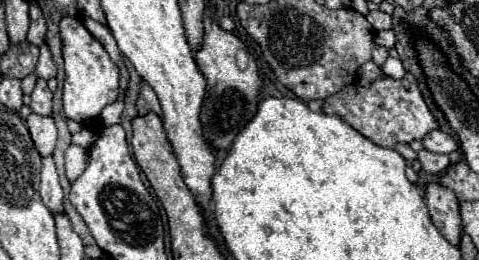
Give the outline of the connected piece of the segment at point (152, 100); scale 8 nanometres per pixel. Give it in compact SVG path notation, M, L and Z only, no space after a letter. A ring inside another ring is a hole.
M141 81L141 91L139 91L139 99L137 99L137 111L139 111L139 115L145 115L147 111L155 111L157 115L161 115L159 99L155 97L153 89L145 81Z

